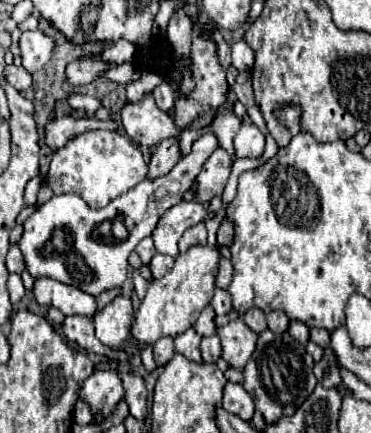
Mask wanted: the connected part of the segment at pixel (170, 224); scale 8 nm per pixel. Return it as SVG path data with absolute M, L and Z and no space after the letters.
M183 199L179 205L167 209L161 215L161 219L151 235L155 241L155 249L159 253L177 257L177 253L179 253L177 241L181 239L181 233L205 219L207 219L207 207L203 203Z

